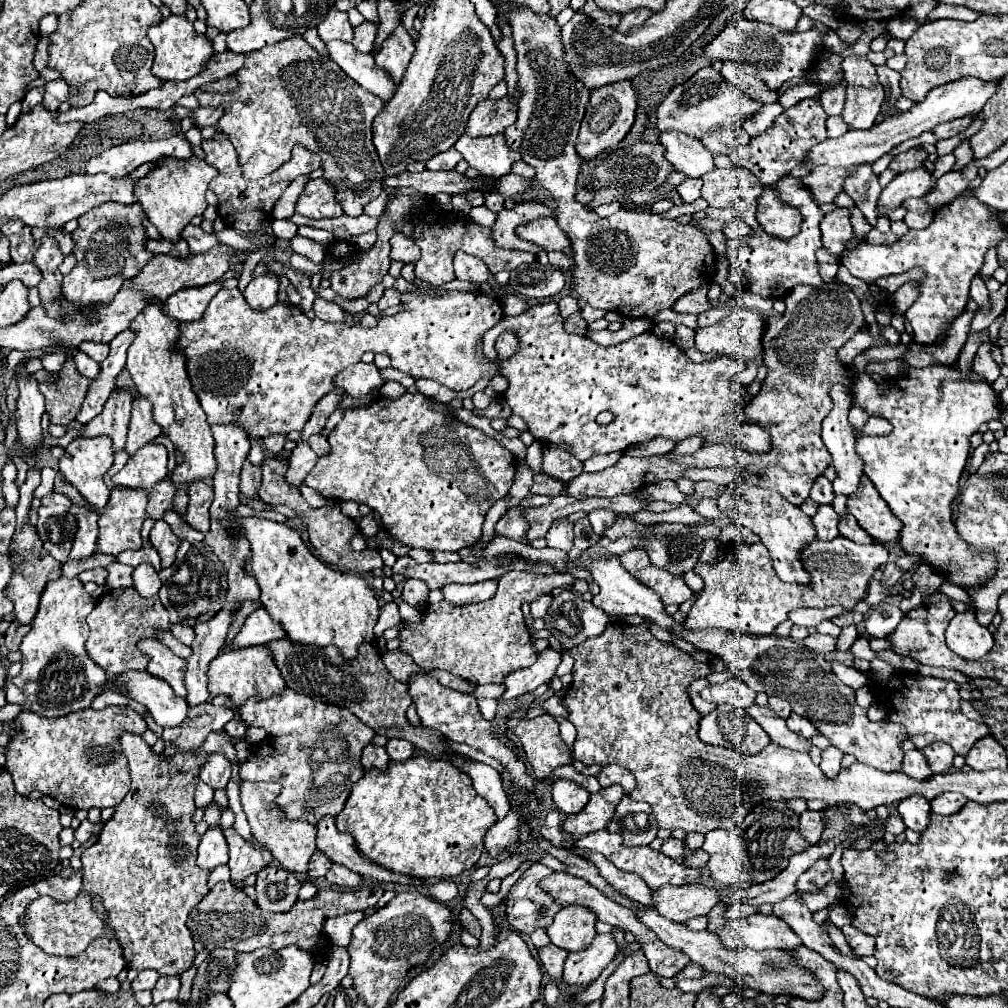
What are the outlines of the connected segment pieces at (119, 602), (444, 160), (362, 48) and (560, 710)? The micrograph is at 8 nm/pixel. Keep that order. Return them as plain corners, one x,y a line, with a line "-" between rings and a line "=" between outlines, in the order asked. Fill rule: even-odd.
119,588
105,592
93,612
87,616
89,624
89,638
85,642
87,654
95,664
99,664
107,676
121,674
127,670
145,670
147,668
147,654
139,652
137,642
145,638
157,638
159,632
169,630
170,614
159,596
143,598
133,588
=
449,148
449,150
433,156
431,160
427,160
425,166
427,166
429,170
453,170
459,160
461,160
459,152
457,152
455,148
=
363,22
359,26
353,28
355,36
353,36
353,46
359,50
359,52
371,52
373,48
373,40
377,36
377,24
375,22
=
559,690
559,692
555,692
553,696
549,696
543,704
541,704
541,708
547,712
547,714
551,714
551,716
559,716
559,718
569,718
569,712
567,712
567,708
563,706
563,694
565,694
565,690

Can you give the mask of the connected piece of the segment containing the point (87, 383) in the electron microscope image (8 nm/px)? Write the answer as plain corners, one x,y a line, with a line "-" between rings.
71,358
63,364
57,384
39,384
41,394
45,396
47,412
53,424
71,424
81,410
81,404
91,388
93,380
81,376

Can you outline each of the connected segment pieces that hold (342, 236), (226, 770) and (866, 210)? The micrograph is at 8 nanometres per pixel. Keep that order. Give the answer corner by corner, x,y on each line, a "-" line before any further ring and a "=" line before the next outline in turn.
294,213
289,218
297,226
311,226
314,228
325,229
335,236
336,240
349,240
353,236
358,236
374,230
379,222
378,218
362,214
358,217
350,217
346,214
337,218
325,218
321,220
314,220
305,216
=
209,754
207,756
207,764
203,764
201,772
199,772
199,778
209,784
213,790
215,788
225,788
225,784
229,782
229,776
231,776
231,760
225,756
225,754
=
871,166
857,168
843,184
845,192
855,200
855,206
867,216
867,222
871,226
877,224
877,212
875,204
881,194
881,186
877,182
877,176
873,174

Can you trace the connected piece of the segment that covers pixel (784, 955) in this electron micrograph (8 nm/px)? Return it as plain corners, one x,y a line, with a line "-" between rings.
639,910
637,918
647,928
651,928
659,936
659,940
663,940
667,946
673,946
673,948
685,952
691,958
691,962
699,964
705,972
717,972
717,974
725,974
729,978
737,978
745,986
759,990
761,994
771,994
771,996
777,996
777,994
795,996
797,994
807,1000
817,1000
823,994
823,986
811,974
807,974
805,968
801,968
789,960
789,950
763,950
763,952
747,950
747,948
745,950
729,950
721,944
719,936
715,932
709,932
709,930
693,932
685,924
677,924
677,922
671,922
663,916
659,916
655,910

